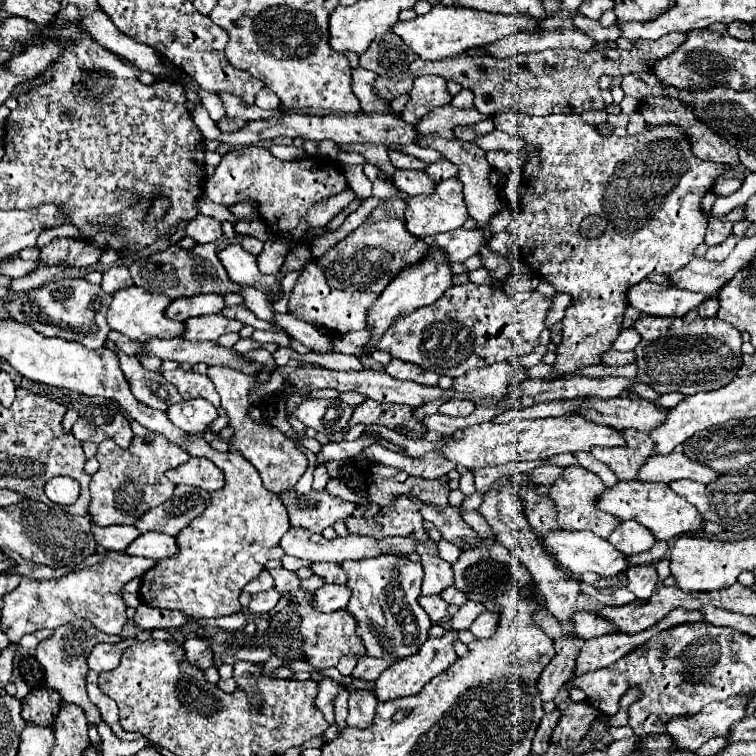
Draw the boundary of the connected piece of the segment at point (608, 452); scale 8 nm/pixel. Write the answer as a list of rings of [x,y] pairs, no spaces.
[[[621,429],[623,431],[623,447],[593,447],[591,455],[599,461],[603,461],[611,471],[615,471],[617,479],[631,481],[637,477],[639,467],[645,463],[647,457],[653,455],[653,441],[647,433],[635,431],[635,429]]]

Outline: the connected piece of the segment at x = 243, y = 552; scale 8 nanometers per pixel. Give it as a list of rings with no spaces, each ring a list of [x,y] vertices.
[[[205,439],[189,441],[187,451],[211,459],[223,473],[227,485],[211,495],[207,509],[177,535],[181,551],[175,557],[157,561],[141,579],[139,597],[149,607],[183,611],[191,619],[213,619],[239,613],[241,589],[259,577],[269,559],[281,559],[281,537],[289,531],[283,503],[263,487],[259,473],[237,451],[219,453]]]

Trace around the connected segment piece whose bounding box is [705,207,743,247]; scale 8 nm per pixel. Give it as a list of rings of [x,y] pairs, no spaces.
[[[735,207],[731,213],[723,215],[723,217],[709,217],[709,225],[707,225],[707,233],[705,233],[705,243],[709,247],[723,243],[723,239],[727,239],[733,231],[733,225],[737,221],[743,219],[743,207]]]

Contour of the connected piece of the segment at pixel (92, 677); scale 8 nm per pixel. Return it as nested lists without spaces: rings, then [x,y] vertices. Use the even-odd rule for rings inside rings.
[[[89,671],[87,673],[87,693],[89,693],[89,699],[101,709],[101,715],[103,719],[107,721],[107,725],[113,729],[113,733],[119,737],[119,739],[125,739],[125,741],[137,741],[137,737],[143,737],[141,733],[127,733],[121,729],[119,725],[119,715],[117,715],[117,705],[115,701],[111,701],[109,697],[105,697],[99,687],[97,687],[97,679],[99,679],[99,673],[97,671]]]

